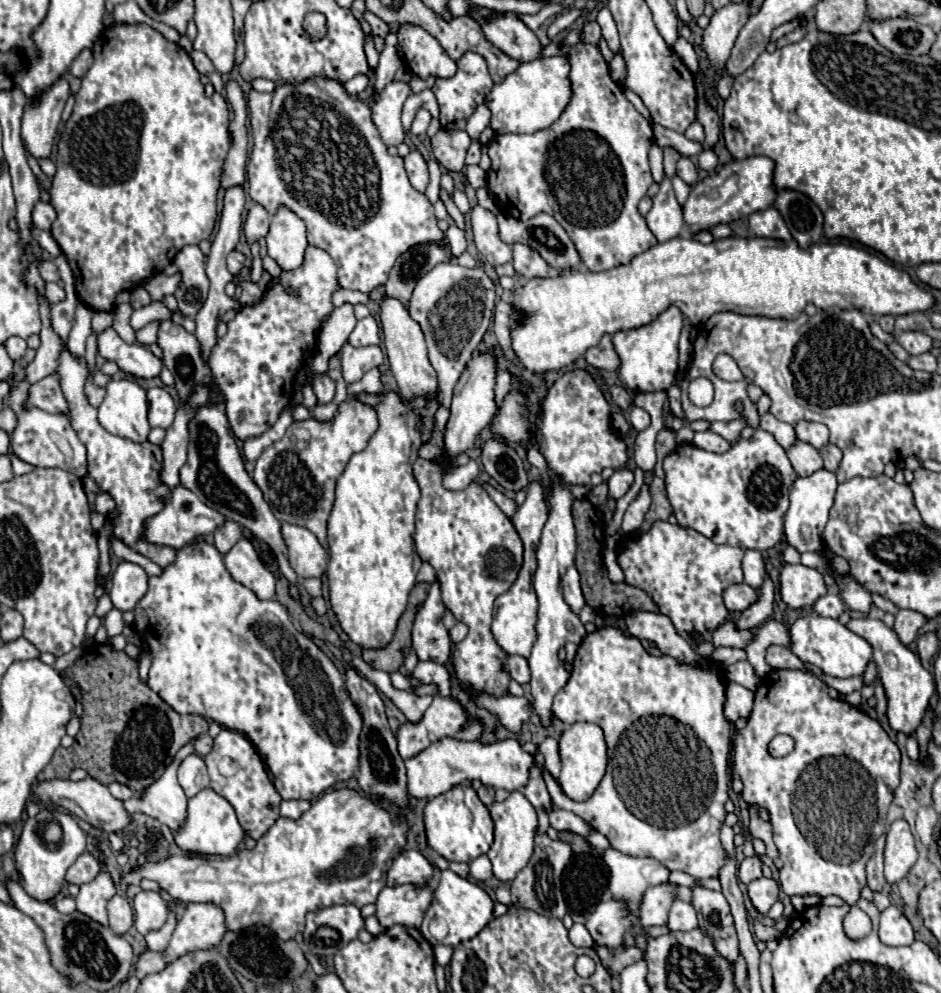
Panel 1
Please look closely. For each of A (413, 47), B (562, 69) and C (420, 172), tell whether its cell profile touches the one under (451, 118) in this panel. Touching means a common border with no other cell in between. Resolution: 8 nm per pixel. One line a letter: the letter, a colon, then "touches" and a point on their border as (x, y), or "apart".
A: touches (449, 76)
B: touches (487, 92)
C: apart

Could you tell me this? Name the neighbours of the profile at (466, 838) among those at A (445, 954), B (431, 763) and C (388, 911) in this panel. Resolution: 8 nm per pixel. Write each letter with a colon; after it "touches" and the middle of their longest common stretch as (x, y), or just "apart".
A: apart
B: touches (446, 791)
C: apart

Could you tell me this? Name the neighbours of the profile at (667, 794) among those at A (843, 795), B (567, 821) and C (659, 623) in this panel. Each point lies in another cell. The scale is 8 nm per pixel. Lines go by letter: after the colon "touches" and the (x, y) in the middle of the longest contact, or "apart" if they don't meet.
A: touches (730, 753)
B: touches (575, 815)
C: touches (684, 662)

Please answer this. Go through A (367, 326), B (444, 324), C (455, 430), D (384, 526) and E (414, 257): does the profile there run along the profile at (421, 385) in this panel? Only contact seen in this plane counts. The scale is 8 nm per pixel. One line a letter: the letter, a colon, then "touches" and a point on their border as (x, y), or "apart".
A: touches (380, 332)
B: touches (426, 347)
C: apart
D: touches (416, 395)
E: touches (395, 297)

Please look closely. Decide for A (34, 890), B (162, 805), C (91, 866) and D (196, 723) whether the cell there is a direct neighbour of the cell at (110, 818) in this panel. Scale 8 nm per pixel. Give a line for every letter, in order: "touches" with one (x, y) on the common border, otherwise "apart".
A: touches (64, 811)
B: touches (125, 808)
C: apart
D: touches (53, 778)

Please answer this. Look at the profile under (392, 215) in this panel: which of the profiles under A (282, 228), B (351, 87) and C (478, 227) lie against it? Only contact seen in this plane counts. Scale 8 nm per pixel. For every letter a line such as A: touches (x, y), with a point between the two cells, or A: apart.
A: touches (295, 215)
B: touches (349, 93)
C: apart

